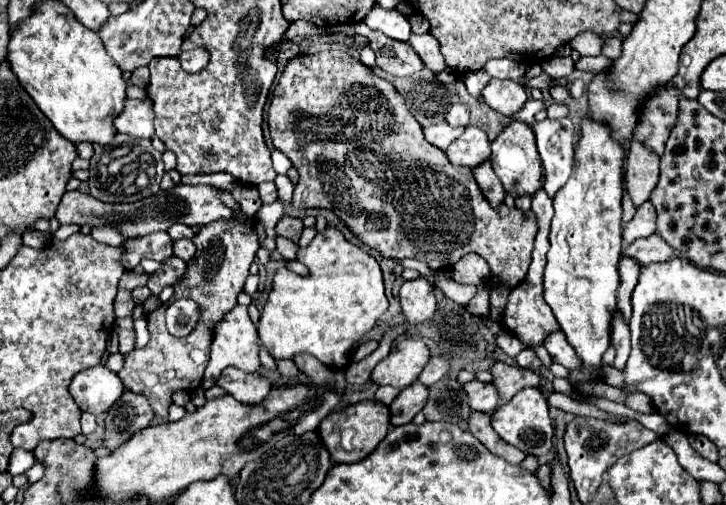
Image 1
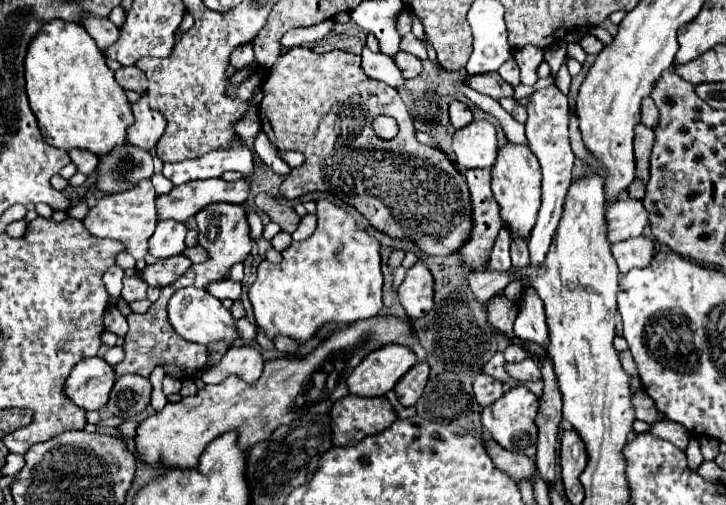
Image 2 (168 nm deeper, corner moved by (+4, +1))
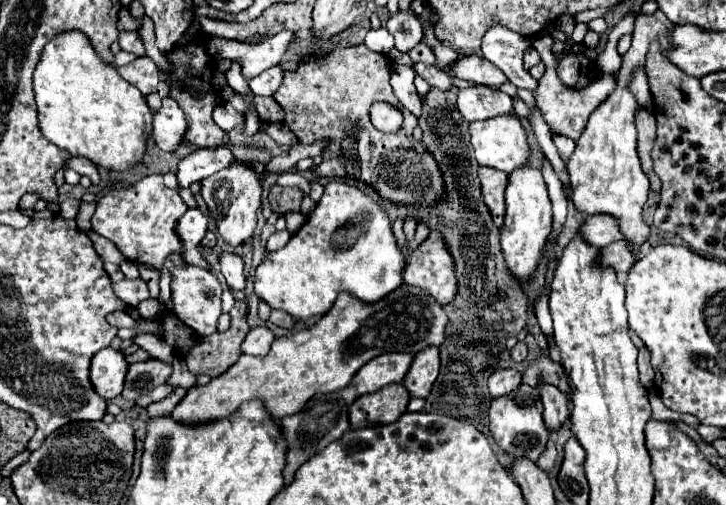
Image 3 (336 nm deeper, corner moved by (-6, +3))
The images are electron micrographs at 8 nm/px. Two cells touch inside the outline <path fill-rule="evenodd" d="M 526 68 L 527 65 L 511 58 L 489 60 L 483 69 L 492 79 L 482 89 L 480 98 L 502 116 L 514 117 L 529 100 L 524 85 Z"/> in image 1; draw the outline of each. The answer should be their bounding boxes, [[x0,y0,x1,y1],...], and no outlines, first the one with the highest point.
[[483,58,527,82],[480,78,529,118]]

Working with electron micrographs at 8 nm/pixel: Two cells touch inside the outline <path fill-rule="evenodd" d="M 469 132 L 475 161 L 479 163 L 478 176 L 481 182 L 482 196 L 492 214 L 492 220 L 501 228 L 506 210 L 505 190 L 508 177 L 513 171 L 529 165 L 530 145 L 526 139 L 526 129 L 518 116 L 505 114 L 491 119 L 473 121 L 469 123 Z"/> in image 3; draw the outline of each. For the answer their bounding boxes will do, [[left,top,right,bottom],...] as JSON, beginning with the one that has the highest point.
[[469,114,530,176],[478,166,509,228]]

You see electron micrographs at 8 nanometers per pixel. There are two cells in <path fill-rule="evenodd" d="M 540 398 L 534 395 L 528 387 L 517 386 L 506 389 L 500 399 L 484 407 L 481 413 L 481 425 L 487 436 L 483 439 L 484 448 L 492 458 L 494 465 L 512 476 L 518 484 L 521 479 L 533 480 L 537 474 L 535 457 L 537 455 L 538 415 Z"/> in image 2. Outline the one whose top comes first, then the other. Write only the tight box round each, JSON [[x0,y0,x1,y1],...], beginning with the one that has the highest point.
[[481,386,540,460],[483,436,537,484]]

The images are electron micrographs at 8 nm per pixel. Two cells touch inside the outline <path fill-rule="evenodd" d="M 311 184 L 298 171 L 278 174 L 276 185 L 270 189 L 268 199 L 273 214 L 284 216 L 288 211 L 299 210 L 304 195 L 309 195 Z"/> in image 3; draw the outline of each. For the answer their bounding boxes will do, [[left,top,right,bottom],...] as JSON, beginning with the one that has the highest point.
[[276,171,311,195],[268,185,304,216]]

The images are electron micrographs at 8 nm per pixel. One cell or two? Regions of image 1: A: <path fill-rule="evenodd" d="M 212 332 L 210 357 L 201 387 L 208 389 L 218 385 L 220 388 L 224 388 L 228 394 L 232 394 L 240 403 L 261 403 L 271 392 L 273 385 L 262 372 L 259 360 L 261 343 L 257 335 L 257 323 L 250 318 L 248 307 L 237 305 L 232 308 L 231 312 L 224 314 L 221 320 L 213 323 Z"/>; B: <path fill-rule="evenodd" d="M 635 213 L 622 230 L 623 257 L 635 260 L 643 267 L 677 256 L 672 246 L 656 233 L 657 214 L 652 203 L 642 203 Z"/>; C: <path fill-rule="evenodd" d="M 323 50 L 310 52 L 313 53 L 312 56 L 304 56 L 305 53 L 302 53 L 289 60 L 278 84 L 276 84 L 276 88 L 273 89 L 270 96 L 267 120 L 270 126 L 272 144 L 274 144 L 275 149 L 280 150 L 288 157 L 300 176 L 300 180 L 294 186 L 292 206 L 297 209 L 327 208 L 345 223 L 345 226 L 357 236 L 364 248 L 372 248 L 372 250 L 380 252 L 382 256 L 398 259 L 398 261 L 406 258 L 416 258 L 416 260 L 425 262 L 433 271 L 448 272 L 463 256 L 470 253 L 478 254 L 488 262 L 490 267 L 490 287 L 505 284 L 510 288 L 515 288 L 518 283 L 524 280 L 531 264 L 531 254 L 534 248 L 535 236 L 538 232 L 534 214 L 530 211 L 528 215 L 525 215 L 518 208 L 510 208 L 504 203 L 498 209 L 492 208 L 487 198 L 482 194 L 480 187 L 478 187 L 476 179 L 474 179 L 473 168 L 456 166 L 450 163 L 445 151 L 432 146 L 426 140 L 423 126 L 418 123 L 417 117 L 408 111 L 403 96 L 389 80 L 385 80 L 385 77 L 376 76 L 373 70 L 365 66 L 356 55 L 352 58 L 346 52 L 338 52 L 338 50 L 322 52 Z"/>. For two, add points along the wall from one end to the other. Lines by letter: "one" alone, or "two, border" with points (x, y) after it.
A: two, border (261, 372), (253, 373), (241, 370), (235, 366), (227, 366), (214, 381), (215, 384)
B: two, border (655, 233), (633, 239), (628, 244), (624, 244)
C: one

